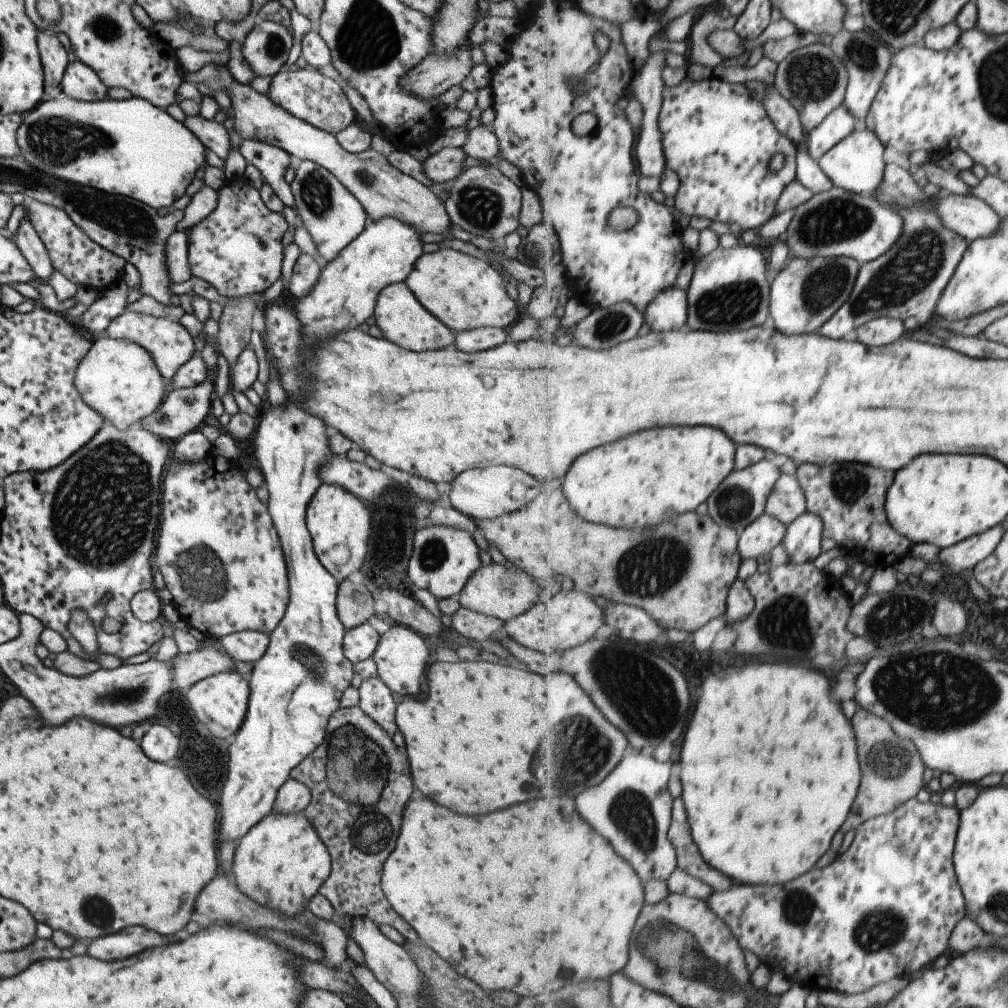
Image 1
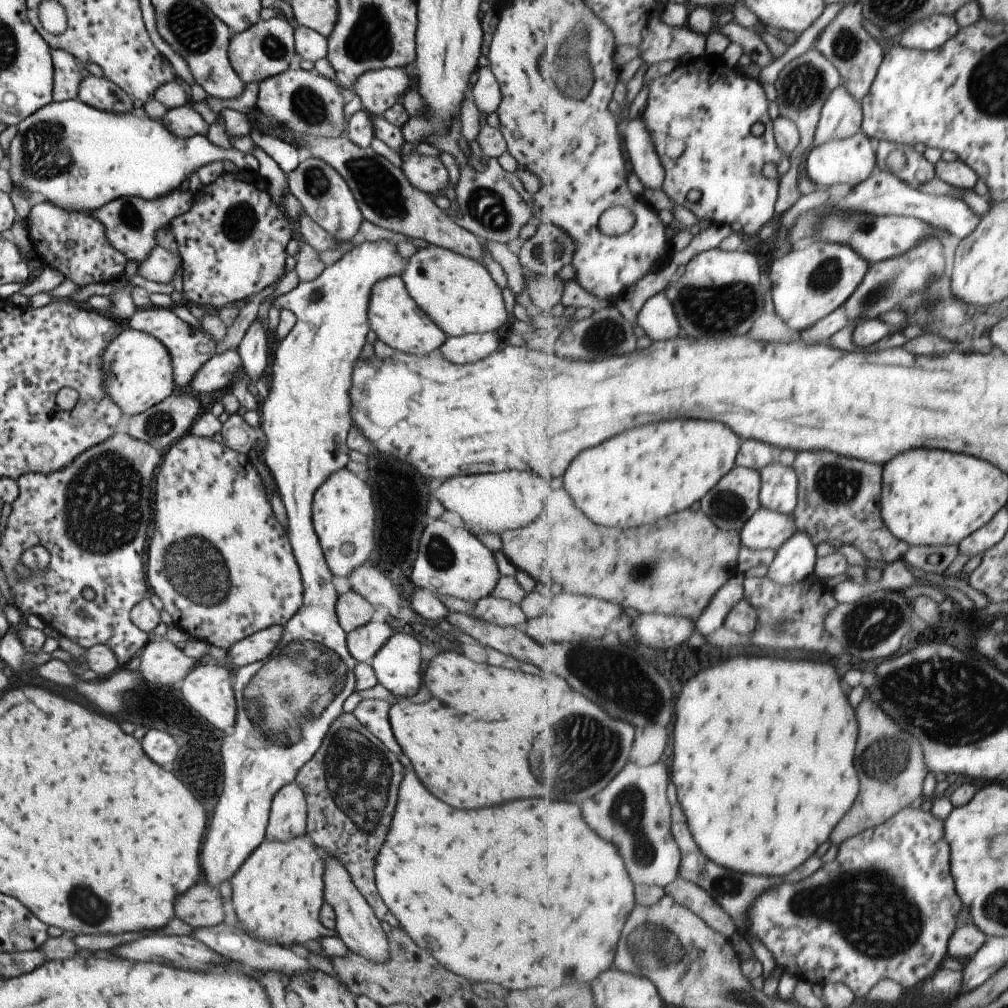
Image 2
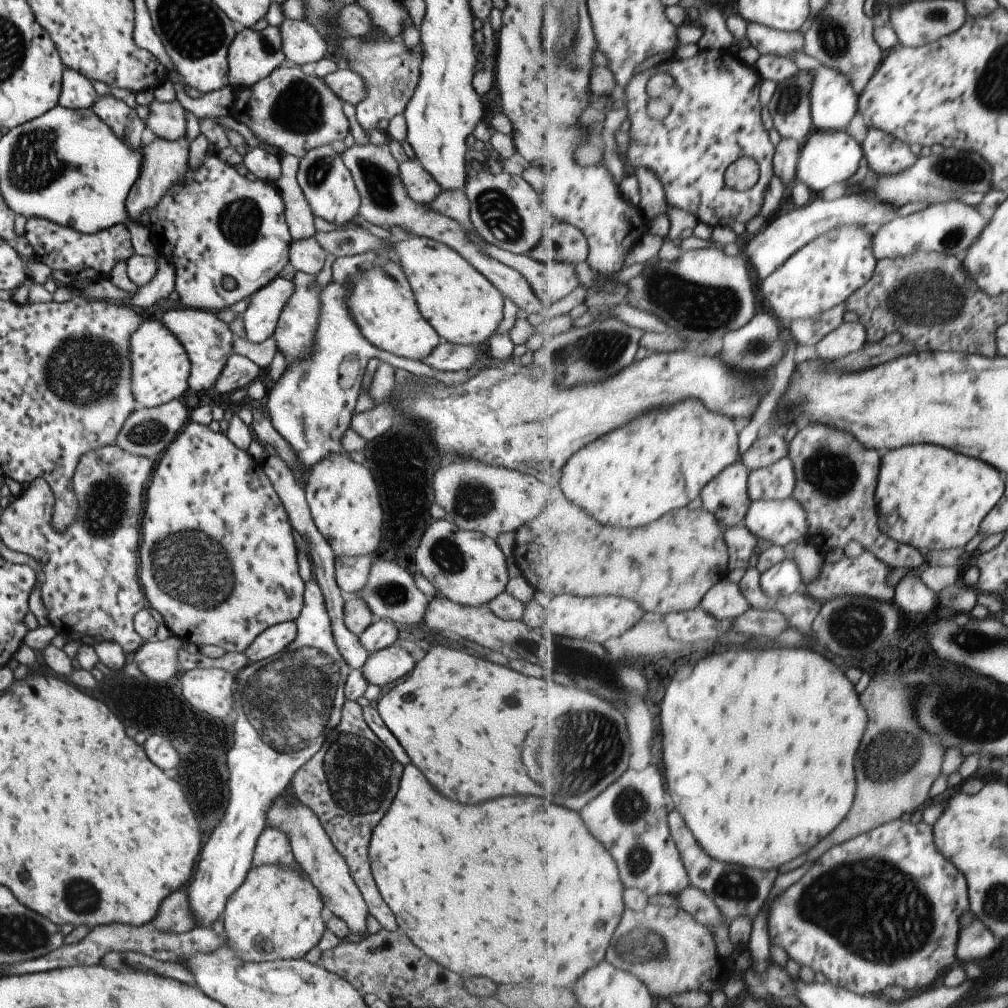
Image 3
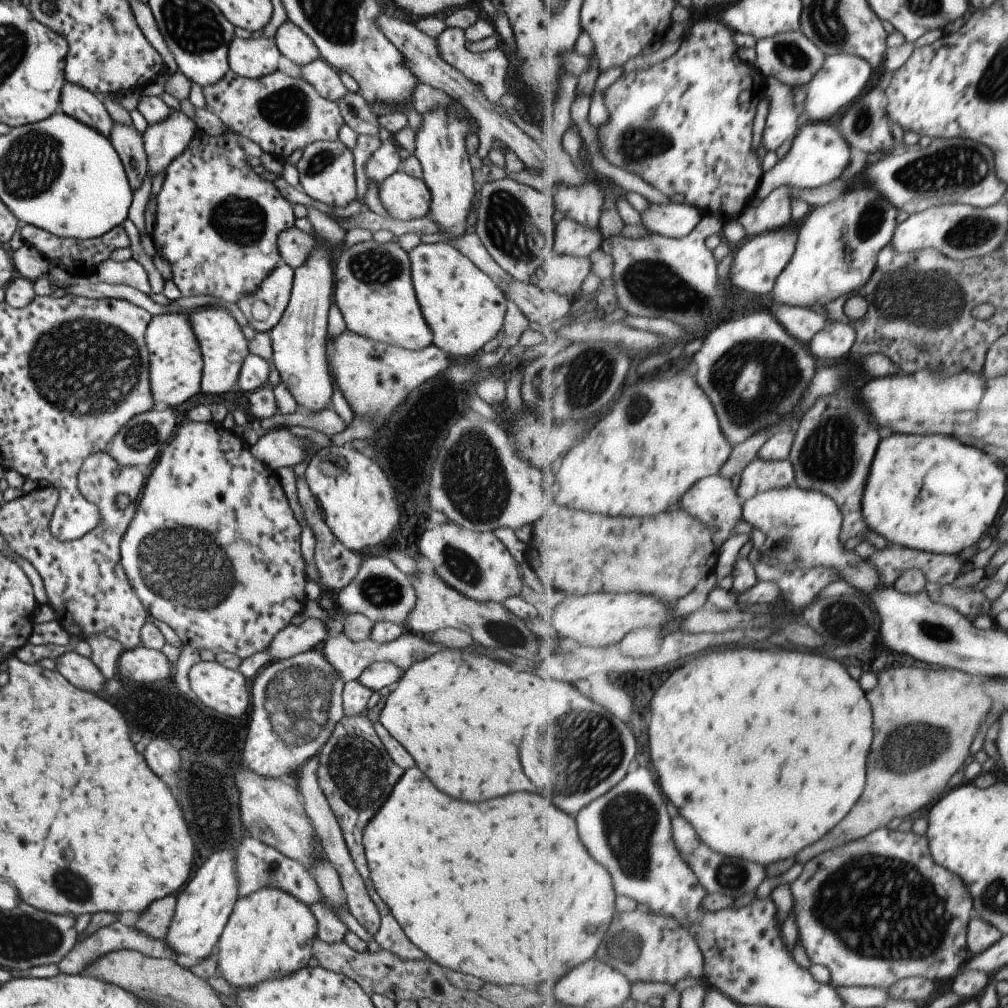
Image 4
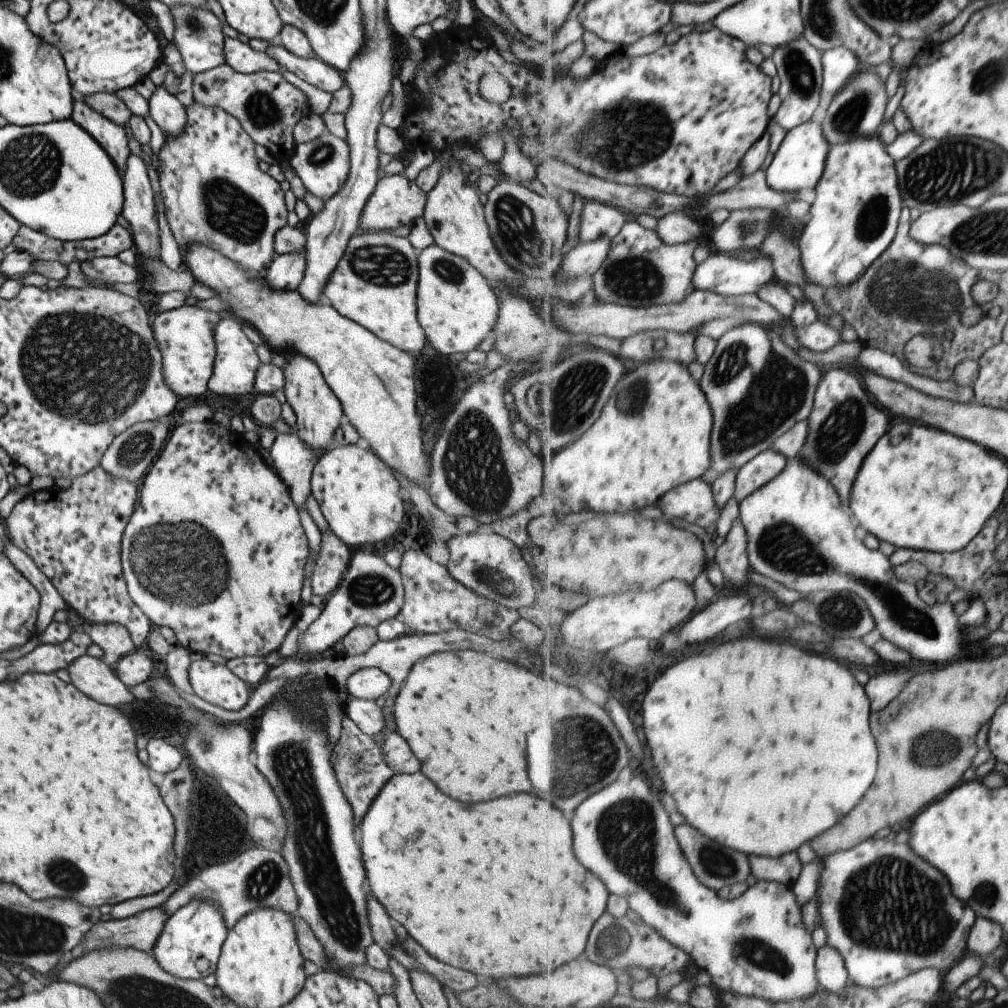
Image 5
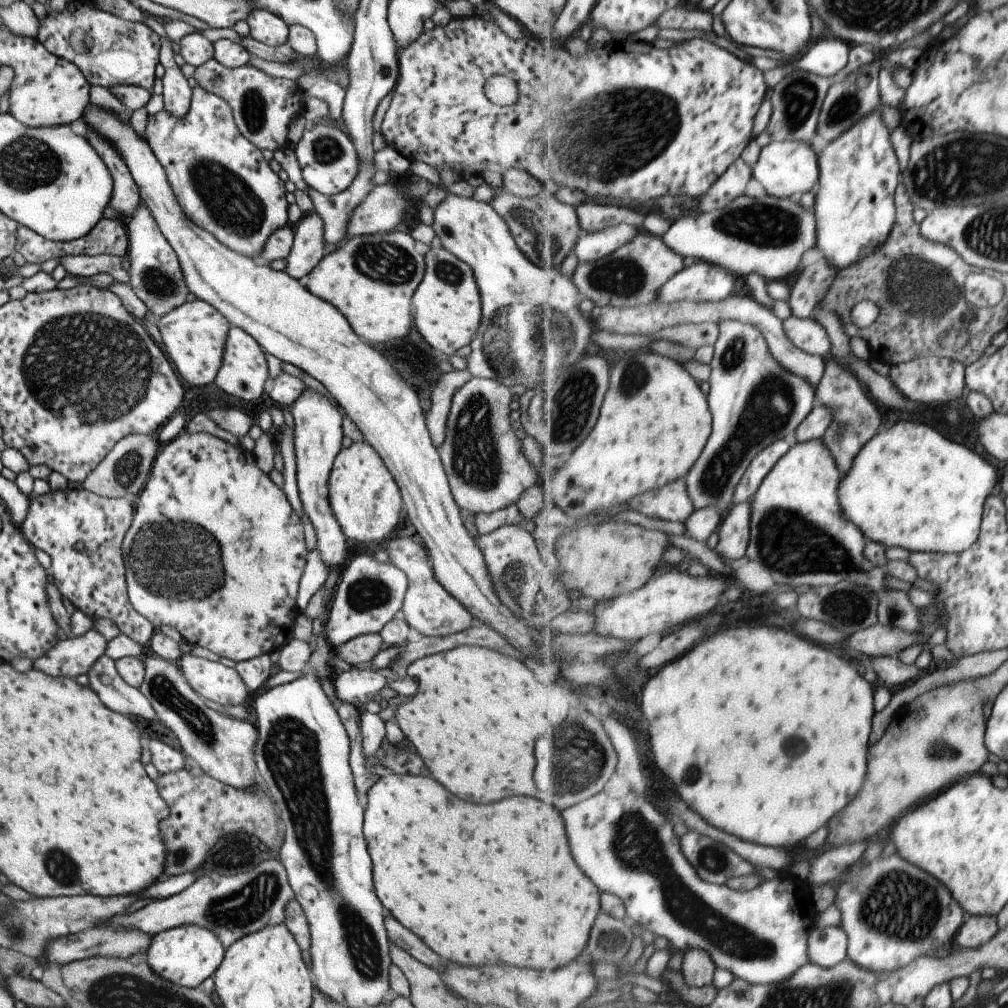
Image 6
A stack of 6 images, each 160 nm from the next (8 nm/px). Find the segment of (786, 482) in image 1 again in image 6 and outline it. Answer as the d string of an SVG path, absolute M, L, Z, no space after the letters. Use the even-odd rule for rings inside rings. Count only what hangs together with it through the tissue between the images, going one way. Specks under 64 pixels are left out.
M785 440L773 442L768 448L765 448L763 453L759 454L754 462L751 462L751 466L749 466L749 469L743 476L742 481L739 482L735 490L733 506L741 502L747 502L747 500L752 500L759 491L761 484L765 481L765 478L767 478L771 470L777 465L777 462L780 462L781 458L789 450L791 450L791 446L788 446Z

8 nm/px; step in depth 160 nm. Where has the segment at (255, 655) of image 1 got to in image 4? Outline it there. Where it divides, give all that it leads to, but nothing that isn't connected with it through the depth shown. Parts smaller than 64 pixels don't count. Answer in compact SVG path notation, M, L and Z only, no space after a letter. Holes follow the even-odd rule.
M298 618L291 622L284 629L281 629L272 639L270 645L265 650L271 654L272 661L278 659L288 659L301 653L306 653L312 649L319 649L324 640L327 639L326 630L317 618Z

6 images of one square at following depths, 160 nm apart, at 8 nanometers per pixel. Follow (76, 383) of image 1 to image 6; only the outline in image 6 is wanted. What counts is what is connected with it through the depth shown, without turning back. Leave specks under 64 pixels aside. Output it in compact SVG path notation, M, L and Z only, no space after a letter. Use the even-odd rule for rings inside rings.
M196 299L173 308L169 314L156 319L156 324L165 353L179 376L191 386L203 387L214 382L230 328L227 320L213 306Z

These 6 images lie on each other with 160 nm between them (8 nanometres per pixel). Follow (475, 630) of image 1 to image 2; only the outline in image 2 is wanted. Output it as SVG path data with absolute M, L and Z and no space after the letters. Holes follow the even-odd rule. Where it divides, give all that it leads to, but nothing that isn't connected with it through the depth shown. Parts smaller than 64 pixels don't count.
M493 596L477 600L469 614L475 620L481 620L485 624L495 624L495 626L501 626L501 628L511 626L519 629L526 620L519 605L501 598L493 598Z

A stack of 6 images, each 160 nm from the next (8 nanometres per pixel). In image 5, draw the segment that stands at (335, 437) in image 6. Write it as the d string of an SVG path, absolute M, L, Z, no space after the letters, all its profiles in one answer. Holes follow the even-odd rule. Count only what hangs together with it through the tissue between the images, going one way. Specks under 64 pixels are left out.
M296 352L285 355L287 366L282 369L284 374L284 385L282 391L287 404L295 414L295 424L293 432L299 440L303 441L313 451L321 451L321 455L327 452L327 446L333 439L333 432L337 430L341 414L341 405L335 395L329 390L323 380L319 369L311 360L297 355ZM325 449L325 452L323 452Z

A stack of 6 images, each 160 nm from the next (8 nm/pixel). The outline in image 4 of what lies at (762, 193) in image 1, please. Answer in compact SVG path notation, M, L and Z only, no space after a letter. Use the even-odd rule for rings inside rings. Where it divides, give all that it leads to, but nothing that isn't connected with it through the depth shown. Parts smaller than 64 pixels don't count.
M694 21L689 25L688 37L681 42L675 54L648 68L623 74L605 89L603 99L608 109L606 113L608 121L597 127L600 152L609 163L638 175L647 184L666 194L673 202L699 207L705 214L718 216L721 222L725 220L728 224L731 220L738 220L745 208L754 204L764 175L762 159L757 158L757 154L753 152L753 122L757 116L757 106L763 98L767 97L768 90L767 76L755 63L743 62L739 58L739 46L734 34L730 26L721 21Z

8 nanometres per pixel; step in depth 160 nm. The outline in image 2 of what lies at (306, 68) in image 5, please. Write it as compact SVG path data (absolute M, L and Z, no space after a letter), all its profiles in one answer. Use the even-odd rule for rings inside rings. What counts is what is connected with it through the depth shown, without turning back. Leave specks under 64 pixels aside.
M403 67L383 68L381 70L369 70L361 74L353 84L351 84L351 92L357 94L357 98L361 101L361 107L371 116L382 116L391 106L401 102L403 94L407 89L414 85L417 90L417 76L410 78Z

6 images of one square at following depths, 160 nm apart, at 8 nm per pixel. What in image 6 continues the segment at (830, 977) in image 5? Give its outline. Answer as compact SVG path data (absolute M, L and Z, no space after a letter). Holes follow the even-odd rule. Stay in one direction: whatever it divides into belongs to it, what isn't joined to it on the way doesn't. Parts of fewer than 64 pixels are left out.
M843 927L812 929L810 932L810 961L823 968L837 966L848 958L848 936Z

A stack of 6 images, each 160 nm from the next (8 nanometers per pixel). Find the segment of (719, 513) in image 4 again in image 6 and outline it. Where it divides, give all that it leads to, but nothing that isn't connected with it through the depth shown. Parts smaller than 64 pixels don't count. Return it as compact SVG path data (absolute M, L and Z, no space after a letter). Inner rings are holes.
M679 478L661 490L653 490L651 494L641 494L639 498L633 498L627 506L645 516L655 516L665 521L685 523L695 514L695 504L684 478Z

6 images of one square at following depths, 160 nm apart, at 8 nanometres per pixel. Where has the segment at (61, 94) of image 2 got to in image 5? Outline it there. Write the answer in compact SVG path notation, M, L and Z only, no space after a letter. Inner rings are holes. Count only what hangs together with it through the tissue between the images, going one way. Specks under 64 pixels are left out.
M77 95L72 102L70 119L78 124L91 138L98 142L98 145L105 151L111 159L118 173L122 175L130 154L127 148L127 140L123 127L114 125L101 114L96 113L86 102L79 100Z

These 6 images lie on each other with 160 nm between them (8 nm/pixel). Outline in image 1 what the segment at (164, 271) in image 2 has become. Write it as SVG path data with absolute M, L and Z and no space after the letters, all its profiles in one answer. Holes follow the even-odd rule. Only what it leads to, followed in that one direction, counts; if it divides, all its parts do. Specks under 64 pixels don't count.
M190 229L174 231L165 244L165 266L171 283L184 282L191 278L187 259L187 234Z

